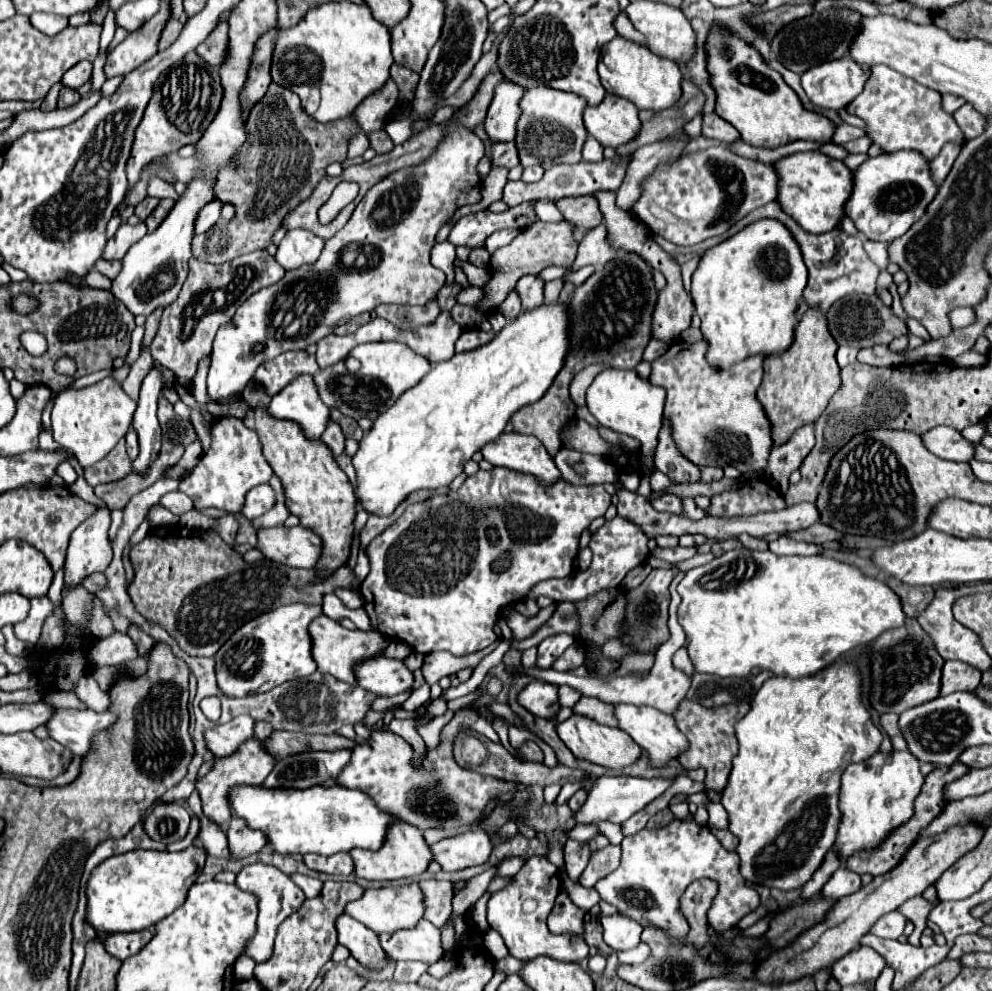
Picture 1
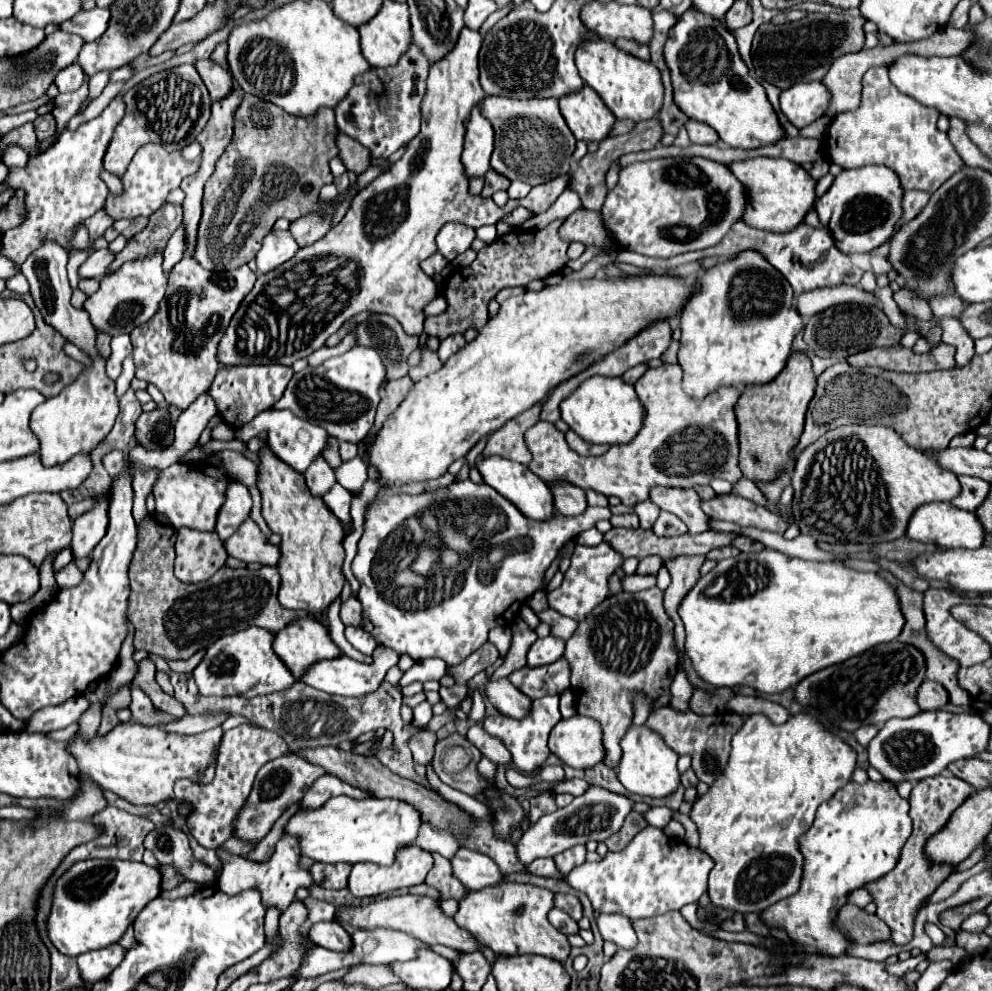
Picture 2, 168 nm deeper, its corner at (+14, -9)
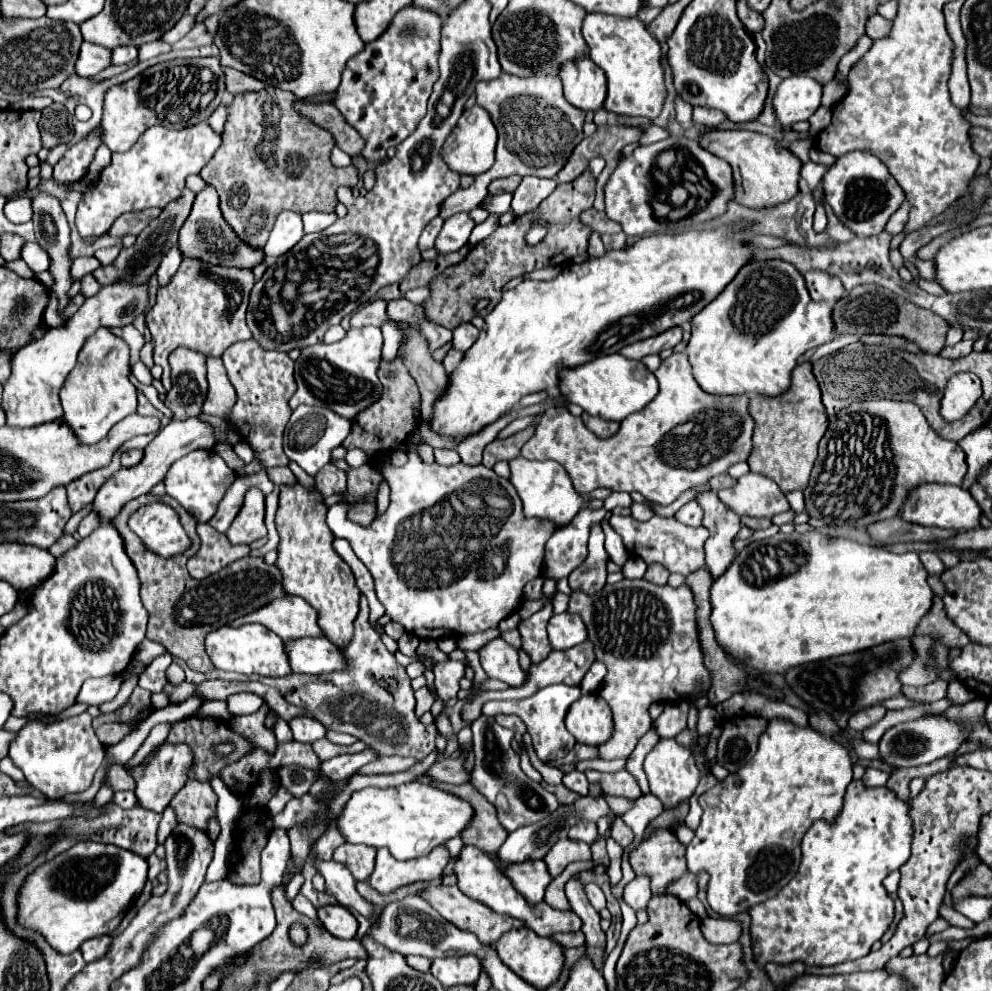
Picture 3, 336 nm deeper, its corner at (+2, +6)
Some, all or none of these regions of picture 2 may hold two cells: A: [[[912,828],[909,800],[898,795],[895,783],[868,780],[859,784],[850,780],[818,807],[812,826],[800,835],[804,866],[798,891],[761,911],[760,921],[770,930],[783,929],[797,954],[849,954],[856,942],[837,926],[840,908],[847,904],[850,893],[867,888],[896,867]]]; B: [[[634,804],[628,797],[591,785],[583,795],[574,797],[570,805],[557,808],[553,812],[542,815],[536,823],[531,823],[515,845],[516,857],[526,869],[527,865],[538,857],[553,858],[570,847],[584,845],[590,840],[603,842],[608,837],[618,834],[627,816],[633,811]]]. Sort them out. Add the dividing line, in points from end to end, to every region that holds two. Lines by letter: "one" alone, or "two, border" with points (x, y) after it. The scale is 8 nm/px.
A: one
B: one

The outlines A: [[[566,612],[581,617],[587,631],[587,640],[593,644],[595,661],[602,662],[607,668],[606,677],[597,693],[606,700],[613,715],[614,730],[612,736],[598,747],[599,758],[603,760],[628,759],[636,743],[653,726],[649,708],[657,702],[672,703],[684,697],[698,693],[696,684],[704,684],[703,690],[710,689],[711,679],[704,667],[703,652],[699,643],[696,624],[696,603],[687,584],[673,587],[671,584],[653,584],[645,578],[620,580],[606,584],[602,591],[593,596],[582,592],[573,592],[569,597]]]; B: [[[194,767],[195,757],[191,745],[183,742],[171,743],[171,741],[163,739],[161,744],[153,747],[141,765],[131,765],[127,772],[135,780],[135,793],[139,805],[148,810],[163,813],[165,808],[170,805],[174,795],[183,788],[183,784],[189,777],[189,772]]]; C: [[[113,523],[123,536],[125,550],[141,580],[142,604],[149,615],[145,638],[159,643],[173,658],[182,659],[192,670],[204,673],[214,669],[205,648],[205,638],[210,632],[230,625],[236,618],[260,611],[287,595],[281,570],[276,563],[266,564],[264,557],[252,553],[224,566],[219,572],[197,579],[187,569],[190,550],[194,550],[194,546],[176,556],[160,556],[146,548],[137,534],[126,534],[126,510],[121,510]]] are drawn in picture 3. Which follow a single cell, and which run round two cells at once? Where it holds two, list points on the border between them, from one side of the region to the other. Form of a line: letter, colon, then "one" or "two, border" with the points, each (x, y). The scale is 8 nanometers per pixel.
A: one
B: one
C: one

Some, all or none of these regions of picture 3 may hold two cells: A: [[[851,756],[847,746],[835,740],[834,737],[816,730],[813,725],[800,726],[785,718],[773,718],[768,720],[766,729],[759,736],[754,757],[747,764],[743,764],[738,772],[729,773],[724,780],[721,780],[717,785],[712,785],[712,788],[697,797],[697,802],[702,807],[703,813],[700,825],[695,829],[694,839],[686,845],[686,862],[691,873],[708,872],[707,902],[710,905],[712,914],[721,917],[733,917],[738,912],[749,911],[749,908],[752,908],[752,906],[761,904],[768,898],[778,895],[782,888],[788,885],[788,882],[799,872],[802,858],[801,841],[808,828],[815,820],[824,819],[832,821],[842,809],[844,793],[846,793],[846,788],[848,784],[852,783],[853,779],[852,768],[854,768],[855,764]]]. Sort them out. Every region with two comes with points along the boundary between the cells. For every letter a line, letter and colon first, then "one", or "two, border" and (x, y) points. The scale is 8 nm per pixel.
A: one

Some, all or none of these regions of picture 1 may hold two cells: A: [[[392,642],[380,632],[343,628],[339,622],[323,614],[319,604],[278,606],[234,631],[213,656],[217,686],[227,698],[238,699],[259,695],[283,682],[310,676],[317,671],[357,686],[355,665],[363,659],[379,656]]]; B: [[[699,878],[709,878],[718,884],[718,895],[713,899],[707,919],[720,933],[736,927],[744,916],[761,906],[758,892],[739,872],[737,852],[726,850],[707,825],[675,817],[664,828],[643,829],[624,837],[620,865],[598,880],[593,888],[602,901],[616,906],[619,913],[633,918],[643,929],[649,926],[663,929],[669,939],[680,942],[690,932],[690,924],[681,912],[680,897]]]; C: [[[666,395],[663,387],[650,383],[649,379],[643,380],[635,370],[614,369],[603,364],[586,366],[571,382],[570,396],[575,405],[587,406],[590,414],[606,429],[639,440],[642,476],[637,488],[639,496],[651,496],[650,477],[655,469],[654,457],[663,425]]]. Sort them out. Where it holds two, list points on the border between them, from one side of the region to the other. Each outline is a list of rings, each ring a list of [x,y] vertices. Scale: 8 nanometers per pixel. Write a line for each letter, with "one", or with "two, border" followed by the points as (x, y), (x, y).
A: two, border (322, 614), (318, 615), (308, 626), (312, 644), (311, 655), (317, 670)
B: one
C: two, border (608, 368), (603, 369), (587, 387), (584, 394), (587, 405)

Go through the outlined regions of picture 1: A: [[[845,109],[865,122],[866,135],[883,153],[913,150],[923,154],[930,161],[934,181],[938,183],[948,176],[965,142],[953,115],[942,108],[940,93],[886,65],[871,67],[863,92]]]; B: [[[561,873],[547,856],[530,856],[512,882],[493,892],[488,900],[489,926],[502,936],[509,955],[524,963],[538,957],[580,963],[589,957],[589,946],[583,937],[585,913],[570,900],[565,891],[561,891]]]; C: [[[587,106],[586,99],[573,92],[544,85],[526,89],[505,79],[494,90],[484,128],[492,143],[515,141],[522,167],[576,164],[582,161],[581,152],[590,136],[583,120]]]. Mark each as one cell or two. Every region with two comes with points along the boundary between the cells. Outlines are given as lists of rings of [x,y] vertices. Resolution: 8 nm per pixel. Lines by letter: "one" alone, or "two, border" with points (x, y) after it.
A: two, border (961, 144), (948, 141), (930, 161)
B: two, border (560, 890), (547, 915), (546, 925), (556, 934), (570, 933), (582, 936)
C: two, border (527, 89), (519, 100), (521, 114), (516, 124), (515, 140)

